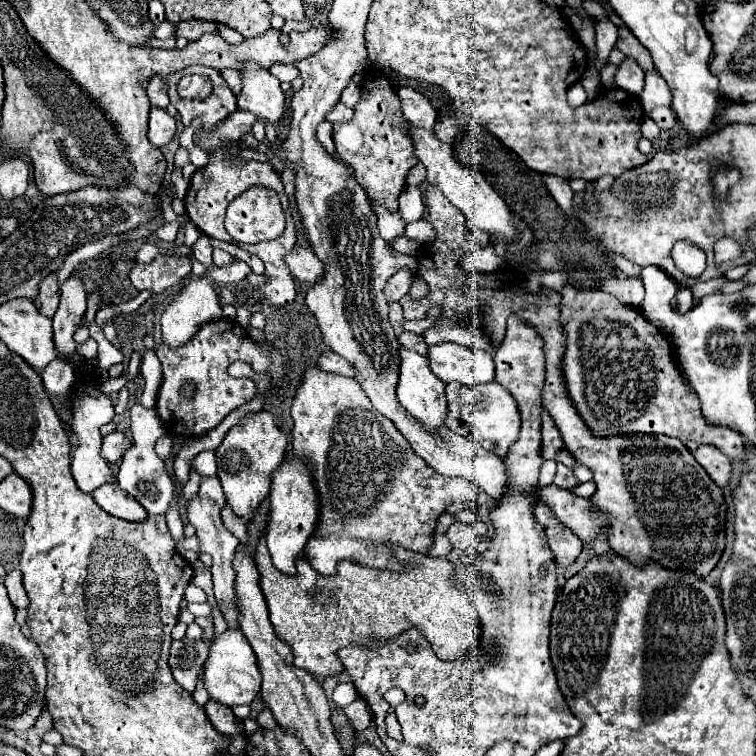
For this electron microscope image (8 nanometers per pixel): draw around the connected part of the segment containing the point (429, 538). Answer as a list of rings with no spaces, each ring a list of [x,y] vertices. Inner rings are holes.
[[[307,368],[301,386],[297,388],[297,394],[293,398],[291,418],[293,456],[305,460],[311,466],[311,474],[319,494],[319,522],[317,530],[303,550],[303,558],[311,564],[313,570],[323,576],[337,574],[337,564],[343,560],[391,572],[409,570],[411,566],[397,560],[389,546],[395,544],[411,552],[427,554],[433,544],[437,518],[445,512],[445,508],[453,502],[467,502],[477,498],[475,486],[469,480],[441,476],[421,458],[417,458],[409,442],[395,428],[395,424],[373,410],[373,404],[355,378],[329,374],[319,368]]]

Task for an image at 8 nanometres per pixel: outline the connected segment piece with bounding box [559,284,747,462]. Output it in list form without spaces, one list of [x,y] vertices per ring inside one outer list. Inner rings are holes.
[[[565,284],[559,296],[559,320],[567,334],[561,360],[565,390],[597,438],[665,434],[681,442],[695,440],[717,446],[731,460],[747,462],[745,444],[739,434],[707,426],[703,420],[699,396],[685,384],[677,366],[675,346],[663,330],[647,322],[637,308],[625,306],[601,290],[575,290],[571,284]],[[585,388],[589,390],[589,402]]]

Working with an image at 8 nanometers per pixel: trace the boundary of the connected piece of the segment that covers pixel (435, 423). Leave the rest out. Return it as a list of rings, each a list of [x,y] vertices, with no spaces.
[[[401,346],[399,348],[399,358],[401,358],[401,362],[399,362],[399,380],[397,380],[395,390],[397,390],[397,398],[399,398],[401,406],[411,416],[415,416],[425,426],[425,430],[429,430],[429,432],[445,428],[443,426],[443,420],[445,420],[445,384],[431,372],[425,356]]]

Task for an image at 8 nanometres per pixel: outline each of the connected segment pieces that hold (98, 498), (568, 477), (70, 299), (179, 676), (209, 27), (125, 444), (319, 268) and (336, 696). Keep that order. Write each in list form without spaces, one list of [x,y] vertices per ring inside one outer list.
[[[115,482],[99,486],[91,496],[111,516],[131,520],[131,522],[147,518],[145,508],[141,508],[139,502],[133,502],[133,498],[129,498],[129,494],[125,494]]]
[[[557,462],[557,474],[555,474],[555,482],[553,484],[559,486],[559,488],[575,488],[579,484],[579,480],[575,478],[571,468],[567,468],[565,464]]]
[[[75,272],[59,286],[59,292],[59,308],[53,316],[53,338],[57,350],[69,356],[77,348],[73,332],[79,328],[81,316],[85,314],[87,292],[83,288],[83,280]]]
[[[189,638],[173,640],[169,666],[177,684],[183,686],[187,692],[195,690],[197,676],[207,660],[207,654],[209,654],[209,644],[205,644],[203,640],[189,640]]]
[[[187,20],[187,22],[179,22],[177,24],[177,32],[175,38],[183,36],[189,42],[199,40],[199,36],[203,36],[205,32],[217,32],[217,24],[215,22],[205,22],[205,20]]]
[[[111,432],[111,434],[107,434],[107,436],[103,438],[101,456],[103,456],[109,464],[119,462],[121,456],[129,450],[129,446],[131,446],[131,442],[129,442],[129,438],[127,438],[125,434],[121,434],[121,432]]]
[[[295,246],[287,256],[287,266],[291,274],[305,284],[317,284],[325,274],[325,264],[315,256],[315,252],[299,246]]]
[[[341,682],[341,684],[335,688],[335,692],[333,692],[333,702],[335,702],[337,706],[341,706],[341,708],[347,706],[347,704],[351,704],[355,698],[357,698],[357,690],[355,690],[353,684]]]

